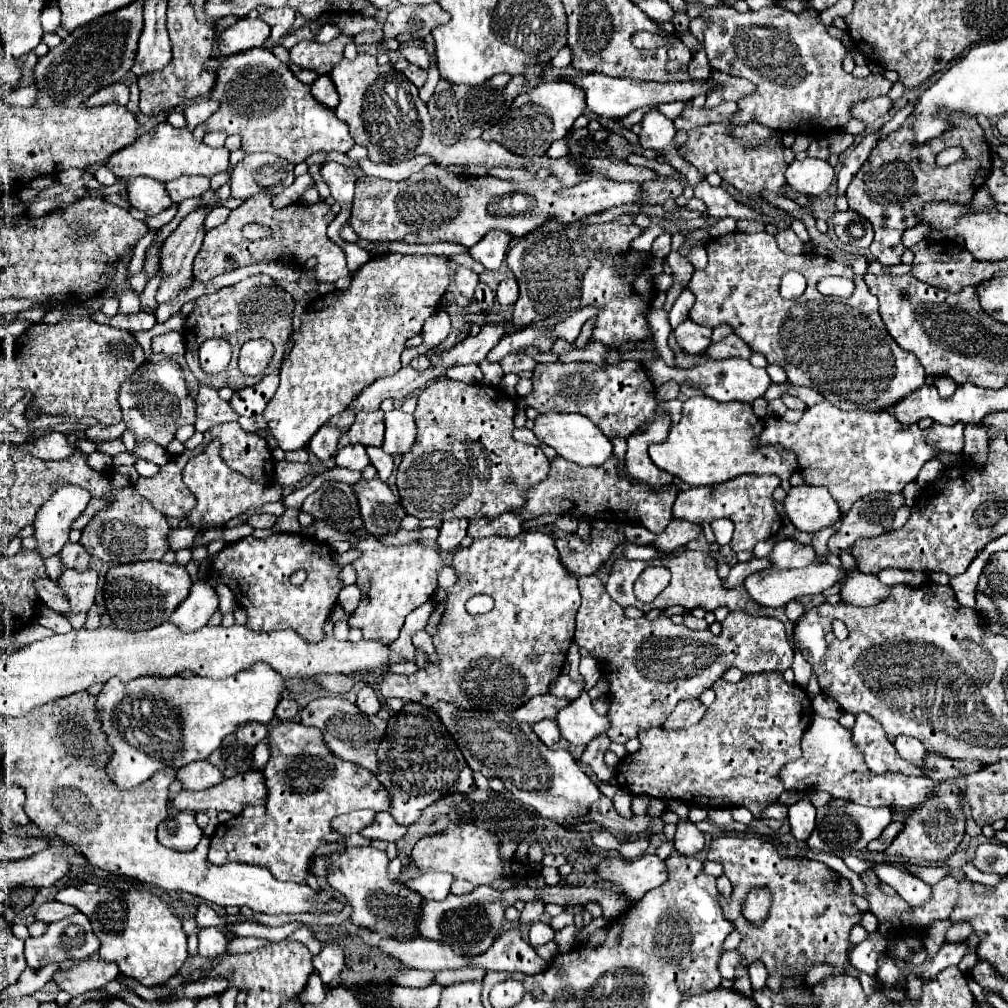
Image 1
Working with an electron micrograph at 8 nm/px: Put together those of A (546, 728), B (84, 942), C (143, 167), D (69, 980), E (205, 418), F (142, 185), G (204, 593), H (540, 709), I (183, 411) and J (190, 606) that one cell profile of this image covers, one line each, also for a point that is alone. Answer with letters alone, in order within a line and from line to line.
A
B
C
D
E
F
G J
H
I

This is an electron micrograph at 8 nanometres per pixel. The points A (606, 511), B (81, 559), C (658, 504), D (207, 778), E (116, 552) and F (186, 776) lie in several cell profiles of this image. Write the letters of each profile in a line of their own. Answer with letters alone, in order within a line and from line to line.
A C
B
D F
E

